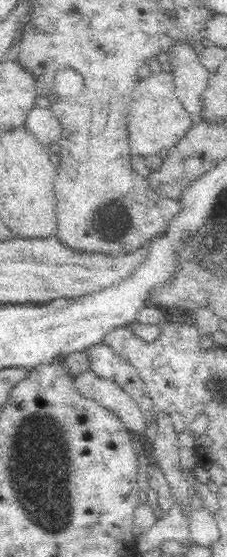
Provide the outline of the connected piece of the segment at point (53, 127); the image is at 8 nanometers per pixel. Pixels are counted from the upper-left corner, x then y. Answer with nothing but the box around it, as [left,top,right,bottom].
[24,103,61,148]

